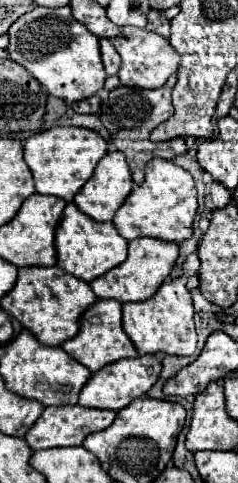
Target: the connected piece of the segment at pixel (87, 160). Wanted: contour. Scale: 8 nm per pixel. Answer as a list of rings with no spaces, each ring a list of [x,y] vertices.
[[[51,127],[35,133],[23,141],[25,163],[29,165],[35,189],[41,195],[55,195],[65,201],[73,201],[75,193],[91,179],[97,163],[107,153],[107,143],[99,133],[85,127]]]

